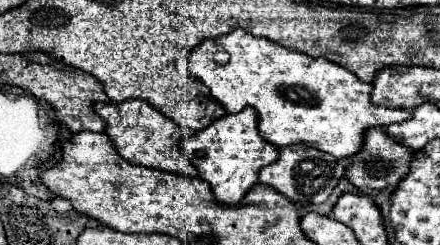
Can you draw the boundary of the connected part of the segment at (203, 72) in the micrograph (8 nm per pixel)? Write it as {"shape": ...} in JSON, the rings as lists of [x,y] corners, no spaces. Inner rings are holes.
{"shape":[[[235,30],[235,32],[227,34],[227,36],[219,36],[219,38],[201,42],[201,44],[191,52],[189,68],[191,68],[193,76],[199,78],[199,80],[211,90],[211,96],[213,96],[217,102],[221,102],[229,114],[239,112],[239,110],[245,108],[245,106],[255,108],[255,110],[259,112],[259,132],[261,132],[261,136],[263,136],[267,142],[271,142],[273,146],[277,146],[277,148],[283,148],[283,146],[289,146],[289,144],[303,144],[303,146],[311,146],[311,148],[317,148],[317,150],[321,150],[321,152],[333,154],[335,158],[349,158],[349,156],[353,156],[353,154],[357,154],[357,152],[363,150],[363,134],[365,134],[369,128],[373,128],[373,126],[389,126],[389,124],[395,124],[395,122],[405,122],[405,120],[409,120],[409,118],[413,116],[413,114],[411,114],[409,110],[405,110],[405,108],[375,106],[375,104],[371,102],[371,90],[373,90],[373,86],[367,84],[367,82],[363,82],[363,80],[359,80],[351,70],[347,70],[347,68],[343,68],[343,66],[339,66],[339,64],[335,64],[335,62],[329,62],[329,60],[325,60],[325,58],[309,58],[307,54],[289,50],[289,48],[285,48],[285,46],[279,46],[279,44],[267,40],[267,38],[255,38],[253,34],[249,34],[249,32],[245,32],[245,30]]]}

